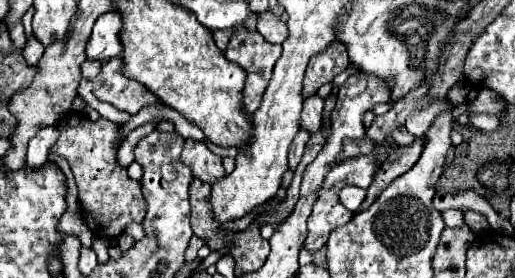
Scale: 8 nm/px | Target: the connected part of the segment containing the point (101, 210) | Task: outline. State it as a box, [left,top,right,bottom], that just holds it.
[50,111,146,239]

